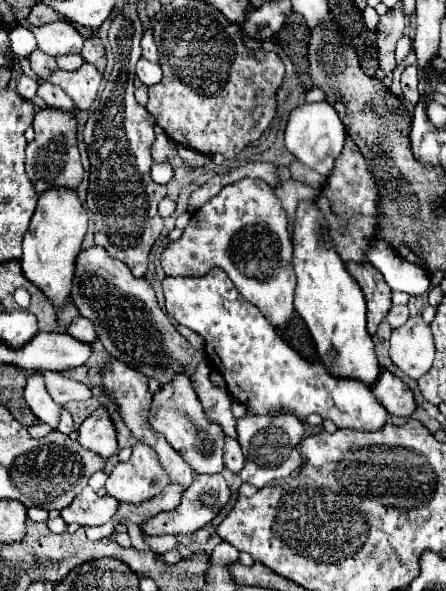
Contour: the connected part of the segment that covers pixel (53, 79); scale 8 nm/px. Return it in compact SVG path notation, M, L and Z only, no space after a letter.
M83 63L73 73L57 69L51 77L47 78L47 81L59 85L75 101L77 109L89 109L97 97L101 85L101 73L97 71L97 67Z

